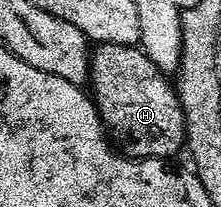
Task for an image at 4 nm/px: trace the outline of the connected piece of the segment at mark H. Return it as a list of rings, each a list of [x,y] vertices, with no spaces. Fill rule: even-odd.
[[[109,42],[96,45],[91,50],[89,78],[99,78],[99,86],[111,86],[111,98],[115,98],[115,106],[119,106],[119,114],[123,114],[123,118],[115,118],[115,114],[111,114],[111,122],[106,129],[124,134],[135,145],[134,157],[171,160],[179,149],[184,149],[186,116],[176,87],[142,49]]]

